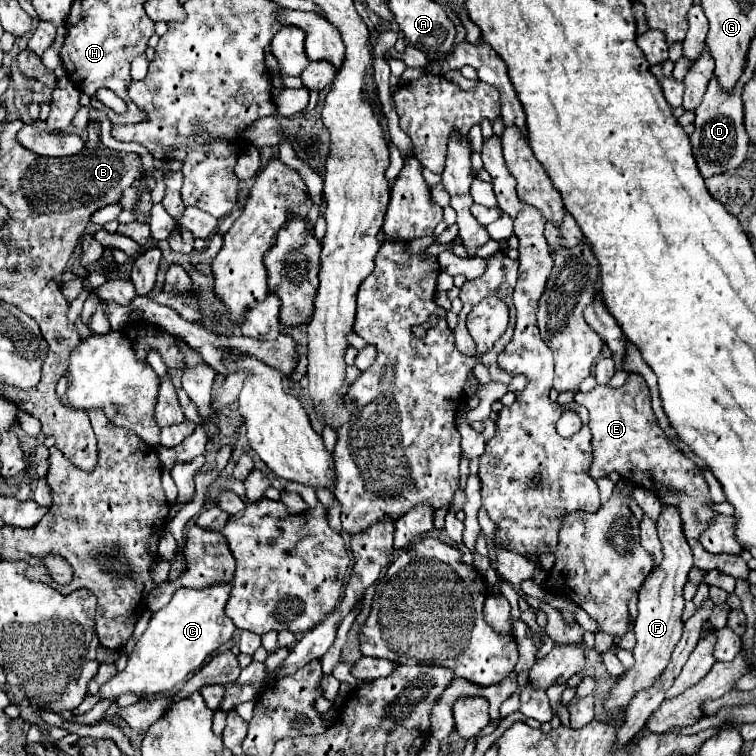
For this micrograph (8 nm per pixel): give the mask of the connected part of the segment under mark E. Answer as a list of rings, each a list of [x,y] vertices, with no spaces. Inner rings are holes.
[[[630,375],[620,389],[608,385],[596,385],[592,391],[578,391],[574,397],[576,403],[586,405],[590,411],[590,431],[592,431],[592,449],[594,449],[594,467],[602,471],[590,471],[594,479],[618,471],[620,477],[642,485],[646,489],[658,491],[664,495],[664,505],[676,505],[684,521],[684,535],[694,553],[694,565],[698,569],[718,569],[720,573],[732,577],[748,577],[748,565],[740,555],[718,553],[712,555],[700,545],[700,533],[710,523],[714,511],[708,507],[710,491],[708,485],[694,461],[684,457],[664,435],[658,425],[658,419],[652,411],[650,391],[640,379],[640,375]]]

